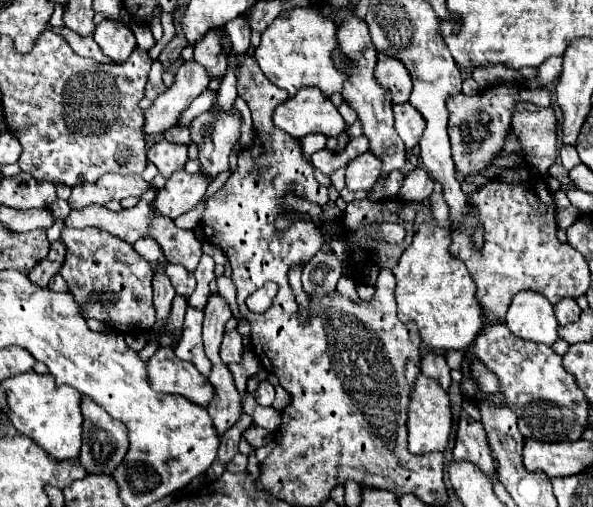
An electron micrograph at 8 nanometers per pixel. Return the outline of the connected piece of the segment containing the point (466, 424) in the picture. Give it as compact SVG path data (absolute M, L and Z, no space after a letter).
M461 411L459 423L457 423L457 437L453 447L453 459L455 461L471 461L475 463L487 477L497 477L495 463L485 439L485 429L481 423L473 421L465 411Z

